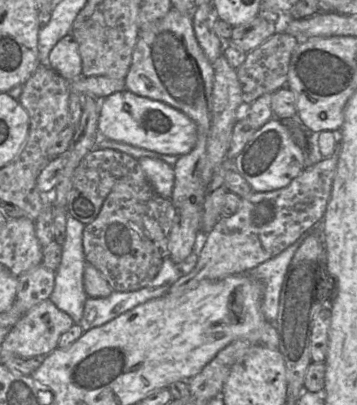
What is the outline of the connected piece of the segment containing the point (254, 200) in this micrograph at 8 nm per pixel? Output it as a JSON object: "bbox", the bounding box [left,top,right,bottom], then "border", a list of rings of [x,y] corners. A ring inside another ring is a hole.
{"bbox":[166,144,341,297],"border":[[[341,144],[334,153],[307,166],[284,188],[269,192],[251,192],[241,198],[241,206],[230,217],[221,217],[214,228],[195,246],[198,261],[195,268],[181,276],[166,296],[178,297],[198,286],[201,281],[219,280],[246,274],[297,242],[321,223],[332,194]]]}

